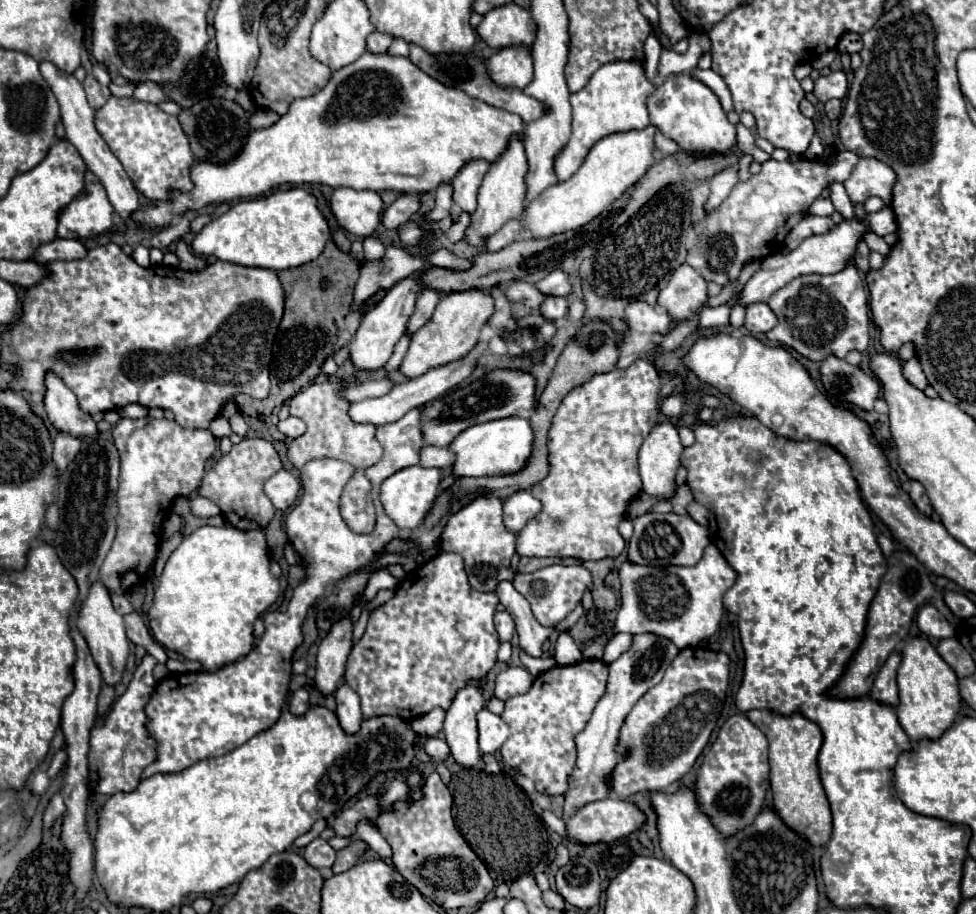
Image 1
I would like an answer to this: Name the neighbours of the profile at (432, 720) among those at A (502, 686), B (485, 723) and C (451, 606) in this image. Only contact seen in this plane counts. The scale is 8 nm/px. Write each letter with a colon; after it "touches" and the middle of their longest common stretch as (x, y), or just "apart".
A: apart
B: apart
C: touches (429, 711)

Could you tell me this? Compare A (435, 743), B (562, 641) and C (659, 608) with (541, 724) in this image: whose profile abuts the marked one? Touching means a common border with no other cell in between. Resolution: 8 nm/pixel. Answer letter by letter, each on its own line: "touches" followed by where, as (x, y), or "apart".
A: apart
B: touches (570, 664)
C: touches (592, 658)

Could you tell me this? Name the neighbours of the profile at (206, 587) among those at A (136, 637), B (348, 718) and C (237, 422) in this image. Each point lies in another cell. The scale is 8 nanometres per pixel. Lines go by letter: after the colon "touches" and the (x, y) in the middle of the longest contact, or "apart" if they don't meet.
A: touches (157, 641)
B: apart
C: apart

